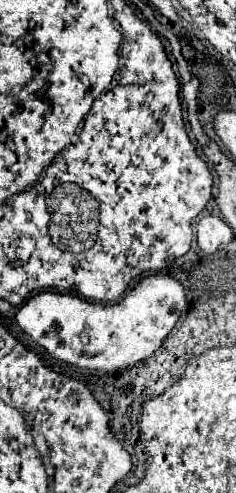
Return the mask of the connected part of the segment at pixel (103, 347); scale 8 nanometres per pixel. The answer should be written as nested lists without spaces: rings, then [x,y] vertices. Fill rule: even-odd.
[[[148,276],[118,304],[96,304],[72,294],[38,292],[18,310],[16,322],[54,358],[80,368],[116,372],[150,358],[186,308],[188,302],[180,282],[170,276]]]

